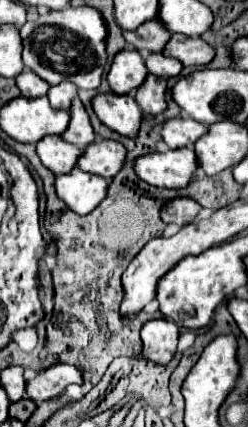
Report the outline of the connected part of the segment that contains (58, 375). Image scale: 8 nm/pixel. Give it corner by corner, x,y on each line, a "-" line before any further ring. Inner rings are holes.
53,363
51,367
47,367
45,371
37,373
35,379
27,381
27,397
33,401
45,401
45,399
53,399
59,393
63,393
65,385
69,383
77,383
81,385
81,371
73,365
67,363

